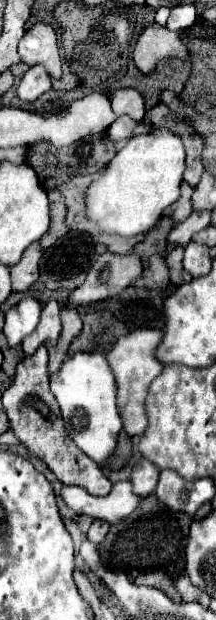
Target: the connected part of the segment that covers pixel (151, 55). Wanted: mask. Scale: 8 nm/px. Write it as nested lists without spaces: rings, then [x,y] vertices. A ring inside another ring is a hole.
[[[159,24],[147,26],[147,30],[143,30],[143,34],[137,38],[137,46],[133,54],[135,66],[145,76],[149,76],[157,70],[161,60],[169,60],[169,58],[179,58],[181,62],[185,62],[189,58],[187,46],[181,42],[177,32],[171,32]]]

